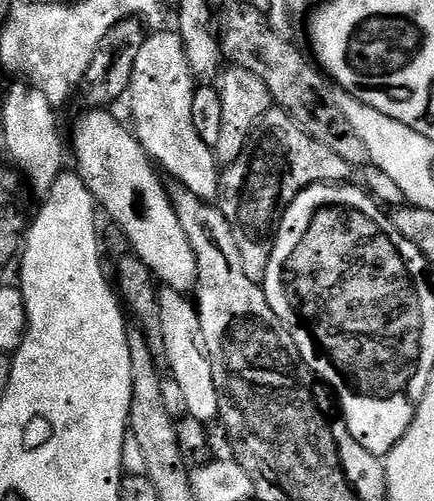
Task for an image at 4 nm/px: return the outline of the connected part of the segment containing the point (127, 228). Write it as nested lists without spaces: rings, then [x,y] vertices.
[[[89,109],[75,123],[71,143],[75,146],[77,174],[85,181],[96,204],[107,210],[107,219],[129,237],[131,251],[151,270],[163,287],[182,293],[195,289],[196,257],[177,221],[175,204],[163,188],[160,172],[126,126],[122,127],[107,109]]]

